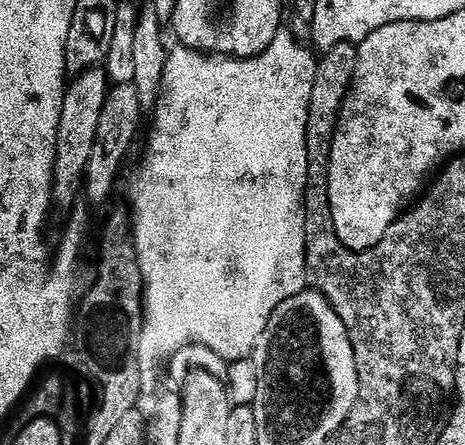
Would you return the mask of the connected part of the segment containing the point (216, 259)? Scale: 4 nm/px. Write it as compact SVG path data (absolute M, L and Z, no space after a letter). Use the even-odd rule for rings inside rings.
M280 30L276 38L259 56L249 56L246 60L219 58L205 52L196 52L193 48L174 46L169 49L163 89L153 109L154 125L150 128L150 141L146 144L146 153L142 156L142 165L138 173L130 180L129 211L134 221L134 245L140 262L142 275L142 302L144 315L142 318L142 335L138 365L140 366L140 382L143 393L150 391L158 384L158 371L169 356L170 368L174 371L175 381L181 382L193 372L212 374L212 378L226 380L227 391L231 403L252 406L255 402L259 385L259 365L250 360L242 360L254 352L258 343L263 343L267 335L266 327L280 302L300 294L307 287L306 278L306 246L308 229L306 227L306 185L308 184L308 146L306 131L308 130L308 110L312 102L312 86L316 82L318 60L302 44L294 41L294 36L287 30ZM226 360L238 360L230 368Z

